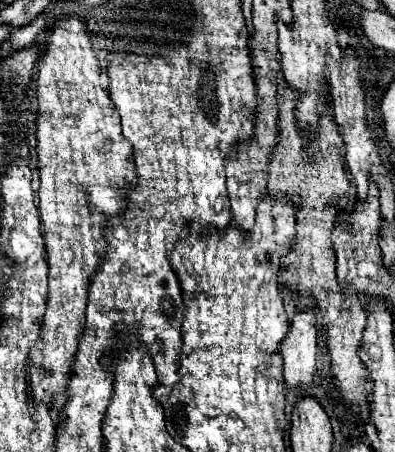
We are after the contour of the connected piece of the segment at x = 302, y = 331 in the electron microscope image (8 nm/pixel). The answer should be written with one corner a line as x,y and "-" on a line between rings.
312,312
294,314
288,336
282,340
280,346
280,354
284,360
284,380
288,390
312,382
318,350
316,336
316,316

